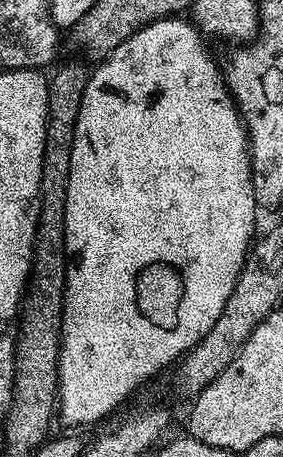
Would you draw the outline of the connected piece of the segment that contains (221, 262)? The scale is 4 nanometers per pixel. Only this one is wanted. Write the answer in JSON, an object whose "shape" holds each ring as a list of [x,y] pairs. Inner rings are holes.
{"shape":[[[172,16],[170,18],[158,18],[156,22],[150,22],[147,26],[142,26],[129,40],[121,43],[112,54],[106,55],[99,67],[90,71],[85,88],[85,96],[81,100],[81,112],[77,116],[77,128],[73,136],[73,160],[69,160],[69,192],[65,196],[65,224],[63,225],[63,248],[66,257],[70,259],[67,263],[67,283],[63,286],[63,333],[61,335],[61,345],[59,347],[59,396],[57,399],[57,414],[61,419],[72,422],[75,426],[87,426],[90,422],[99,422],[106,414],[111,414],[138,386],[143,386],[154,374],[162,372],[166,366],[174,367],[182,359],[184,354],[188,354],[202,338],[217,324],[217,316],[225,308],[229,300],[229,292],[239,279],[239,273],[243,271],[243,265],[247,255],[253,245],[255,234],[255,210],[257,203],[253,184],[251,183],[251,152],[249,149],[249,139],[247,128],[243,124],[243,117],[239,114],[239,107],[235,105],[235,100],[227,88],[224,71],[217,63],[211,59],[211,54],[207,51],[204,35],[195,29],[194,25],[186,17]]]}

